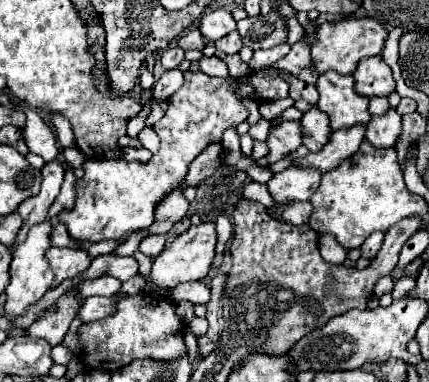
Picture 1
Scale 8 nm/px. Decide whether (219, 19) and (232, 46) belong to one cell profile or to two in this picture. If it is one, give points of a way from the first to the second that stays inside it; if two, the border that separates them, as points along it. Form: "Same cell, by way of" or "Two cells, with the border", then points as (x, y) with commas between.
Two cells, with the border (215, 44), (218, 40), (224, 38), (226, 34), (230, 34), (230, 32), (237, 31)

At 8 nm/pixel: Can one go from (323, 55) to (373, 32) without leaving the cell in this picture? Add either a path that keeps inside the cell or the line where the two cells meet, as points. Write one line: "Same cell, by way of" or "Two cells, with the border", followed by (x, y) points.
Same cell, by way of (347, 44)

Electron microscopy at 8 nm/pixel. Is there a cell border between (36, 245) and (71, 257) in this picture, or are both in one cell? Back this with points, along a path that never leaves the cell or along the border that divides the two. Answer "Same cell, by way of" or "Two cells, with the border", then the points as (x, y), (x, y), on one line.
Two cells, with the border (50, 288), (51, 281), (53, 281), (53, 272), (46, 260), (45, 253), (51, 246)

